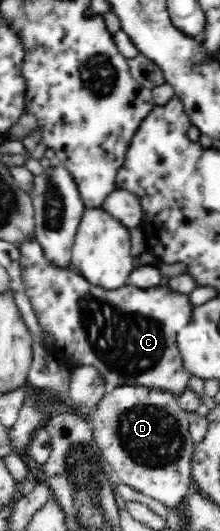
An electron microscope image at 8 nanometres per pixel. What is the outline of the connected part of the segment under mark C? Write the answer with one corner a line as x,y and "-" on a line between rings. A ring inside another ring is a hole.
28,237
17,244
21,254
22,282
38,322
45,332
52,336
51,349
54,355
67,367
93,366
104,378
108,389
123,385
161,388
176,396
188,386
189,371
185,369
183,357
178,349
177,335
191,320
194,306
190,296
170,290
169,286
155,286
141,289
126,285
117,289
105,289
88,282
68,268
50,264
36,238

